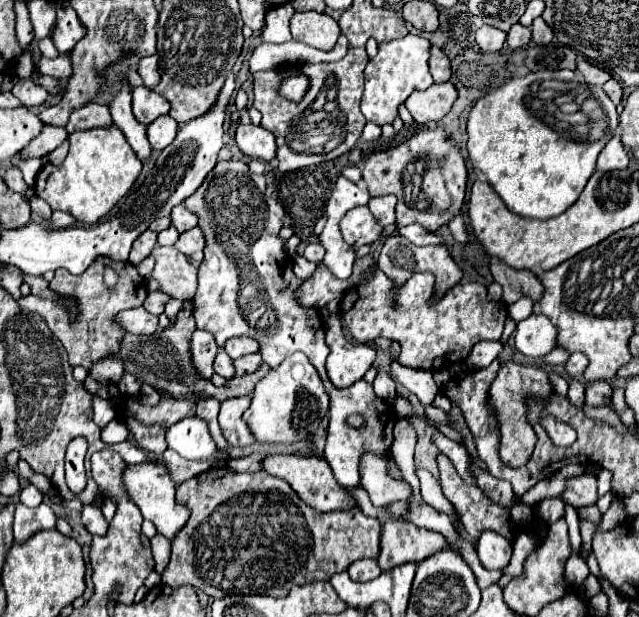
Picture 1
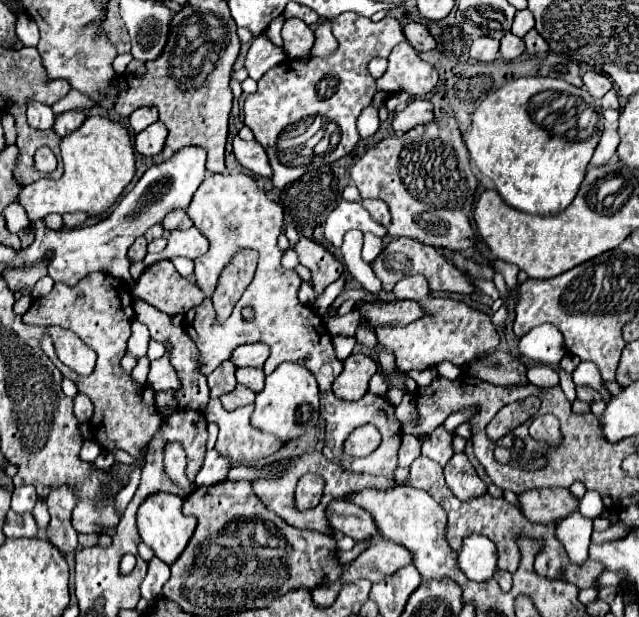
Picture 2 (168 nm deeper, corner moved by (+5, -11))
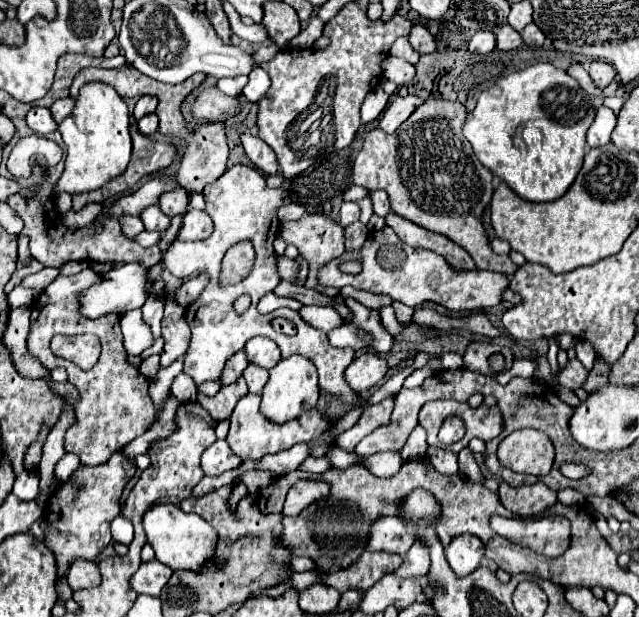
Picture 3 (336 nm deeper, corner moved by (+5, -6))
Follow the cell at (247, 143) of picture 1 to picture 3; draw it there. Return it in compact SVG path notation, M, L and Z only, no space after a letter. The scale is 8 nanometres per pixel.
M245 133L245 135L241 135L241 145L243 145L249 161L257 169L261 169L267 175L275 175L277 173L279 165L277 165L275 153L273 153L273 149L265 141L261 141L259 137L253 137L253 135Z

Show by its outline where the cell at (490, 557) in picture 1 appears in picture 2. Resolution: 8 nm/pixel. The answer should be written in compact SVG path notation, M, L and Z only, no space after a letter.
M471 534L463 540L457 560L459 560L461 572L469 580L475 580L475 582L489 580L493 572L497 570L495 568L495 560L497 560L495 544L491 544L491 540L479 534Z

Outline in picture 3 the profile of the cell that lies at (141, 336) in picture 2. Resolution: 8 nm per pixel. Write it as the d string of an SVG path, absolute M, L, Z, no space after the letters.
M149 297L145 301L145 305L141 307L143 309L143 319L149 323L151 327L151 333L153 333L153 339L159 339L161 337L161 317L163 317L163 305L165 301L161 297Z

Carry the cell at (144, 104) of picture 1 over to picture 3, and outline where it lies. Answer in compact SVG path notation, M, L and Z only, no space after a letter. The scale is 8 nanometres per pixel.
M143 95L143 97L137 101L133 115L135 115L135 119L139 121L139 119L145 117L147 113L155 113L155 109L157 109L157 99L151 97L151 95Z

